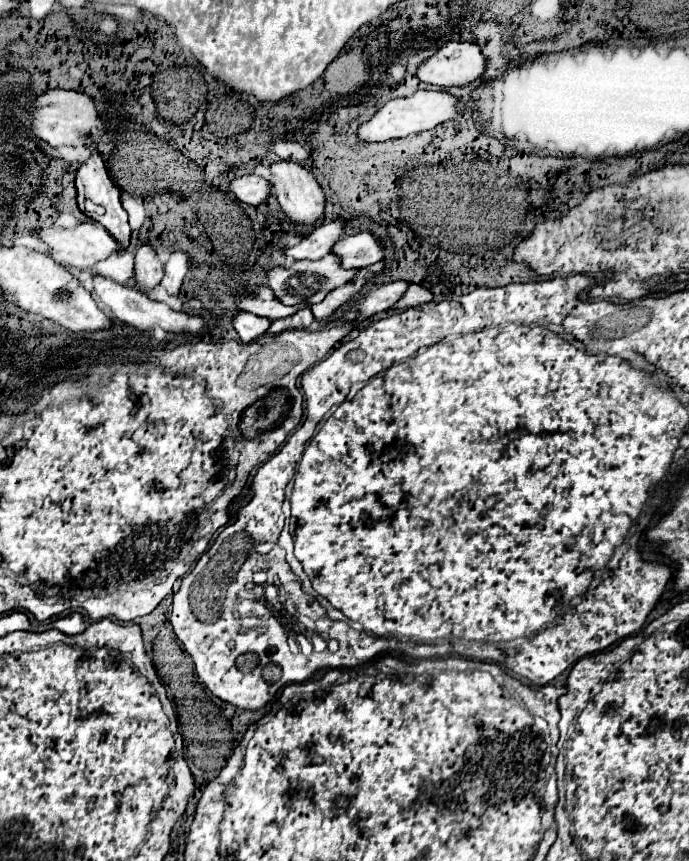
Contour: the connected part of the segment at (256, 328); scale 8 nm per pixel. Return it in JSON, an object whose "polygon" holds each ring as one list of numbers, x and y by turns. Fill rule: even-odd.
{"polygon":[[235,310,235,316,233,316,233,328,237,330,237,334,243,342,251,342,251,340,263,336,267,332,269,324,271,322,267,318,259,318,259,316,243,312,243,310]]}

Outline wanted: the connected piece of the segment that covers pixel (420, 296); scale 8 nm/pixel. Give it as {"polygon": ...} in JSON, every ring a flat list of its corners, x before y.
{"polygon":[[409,284,409,288,405,290,405,294,399,298,399,302,393,308,413,308,413,306,423,306,427,302,431,302,433,294,429,288,419,286,419,284]]}

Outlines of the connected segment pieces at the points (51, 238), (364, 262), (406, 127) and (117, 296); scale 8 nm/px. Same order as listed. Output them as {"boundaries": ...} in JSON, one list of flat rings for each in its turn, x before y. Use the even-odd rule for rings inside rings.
{"boundaries":[[[83,222,83,224,77,224,75,228,43,226,43,228,35,228,35,234,47,246,47,250,55,258,55,262,59,262,63,266,79,268,79,270,91,270,97,262,101,262,101,260,109,258,111,254,119,252,117,242,97,222]],[[369,232,343,236,331,252,341,258,343,268,365,268,383,258,383,246]],[[415,92,409,98,393,98,383,104,365,124,357,128,357,138,361,142,385,142,391,138,403,138,423,130,431,130,437,124,451,120,457,112,459,100,447,92]],[[93,276,93,294,95,298,105,306,105,310,109,314,113,314,113,318,135,326,137,330,153,330,157,324,167,330,167,332,199,332,203,328,203,318,201,316,191,316,185,312,175,312,171,310,167,304,157,304,151,302,147,296,139,294,137,290,123,286,111,278,103,278,103,276]]]}

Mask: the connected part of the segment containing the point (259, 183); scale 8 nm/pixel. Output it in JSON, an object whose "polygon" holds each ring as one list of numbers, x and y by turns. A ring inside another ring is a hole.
{"polygon":[[241,176,229,184,229,192,243,204,257,206,269,198,269,184,261,176]]}

